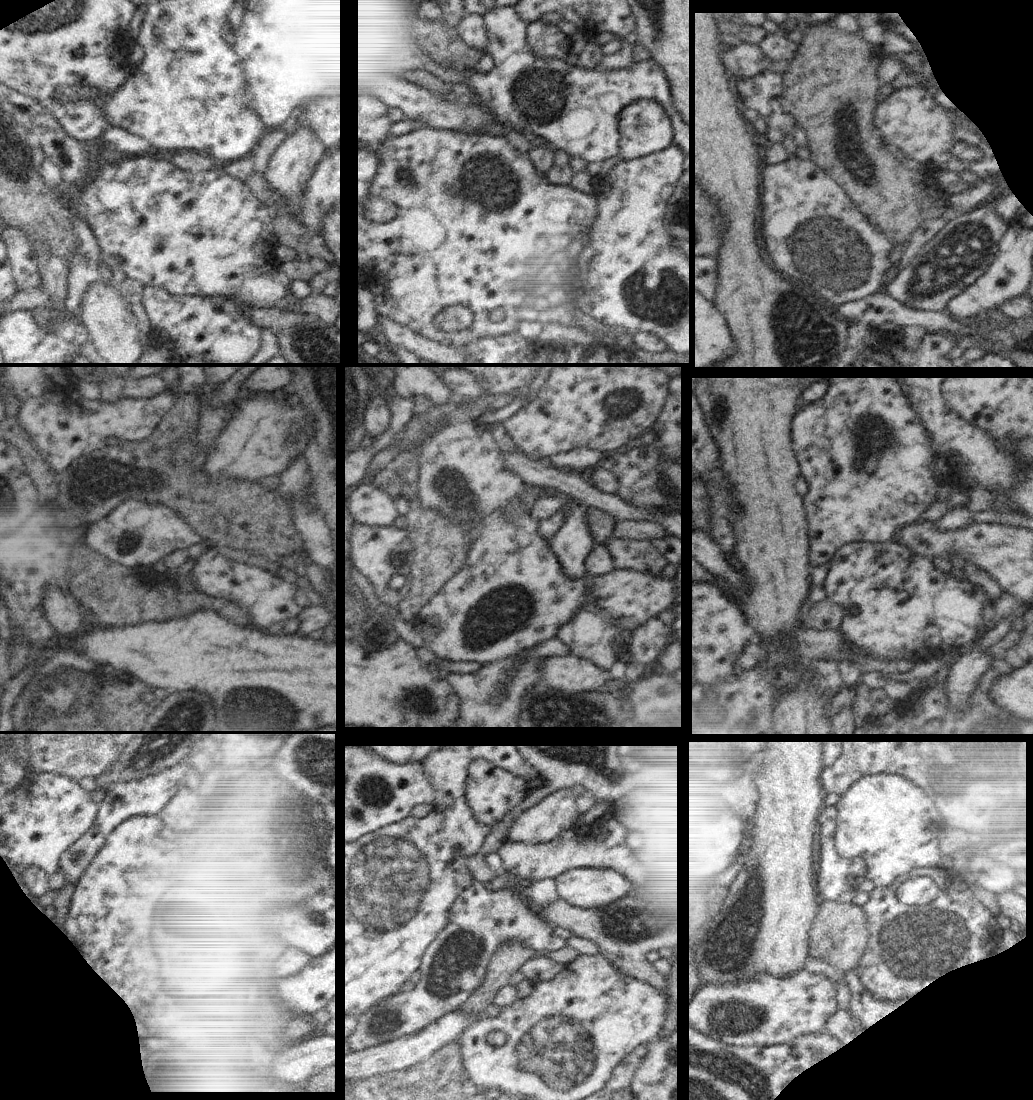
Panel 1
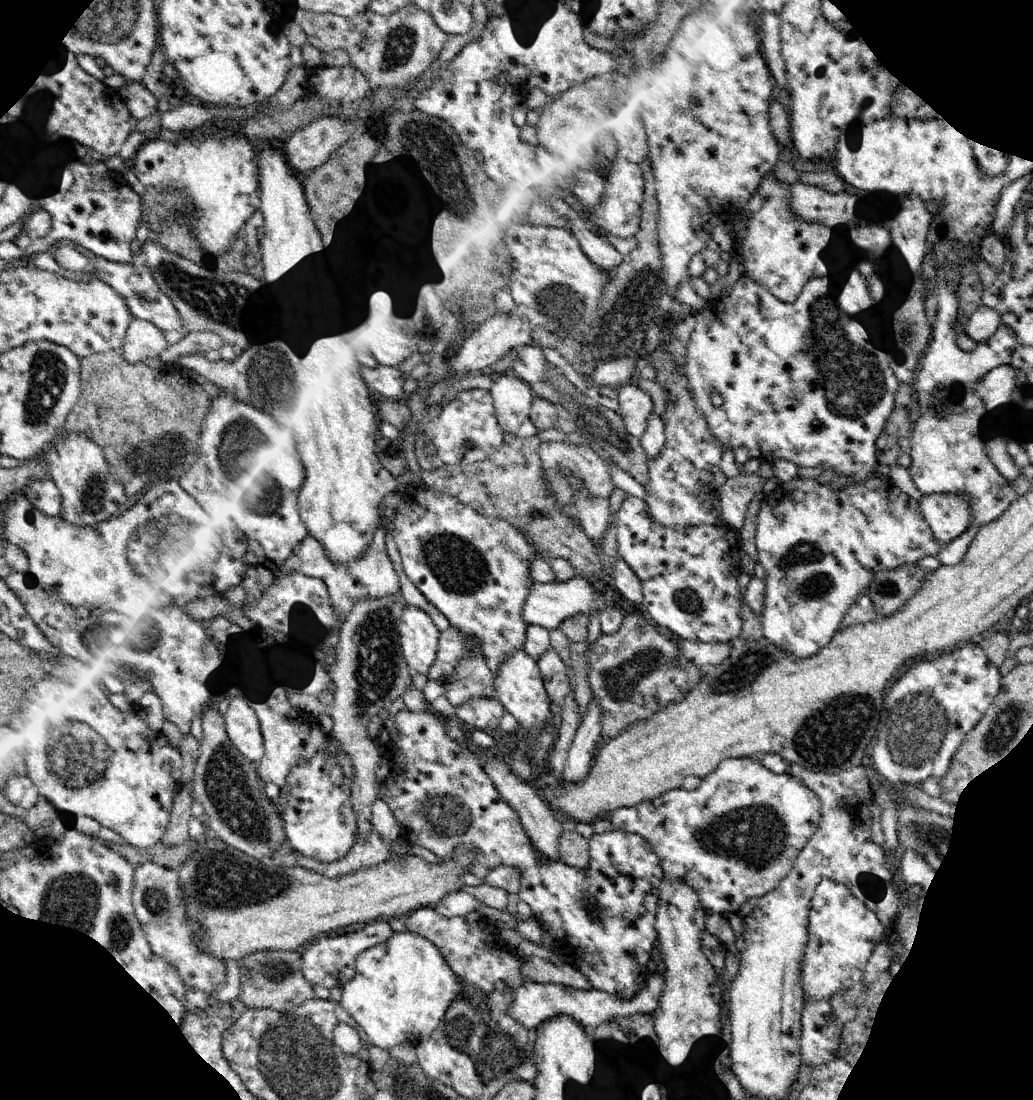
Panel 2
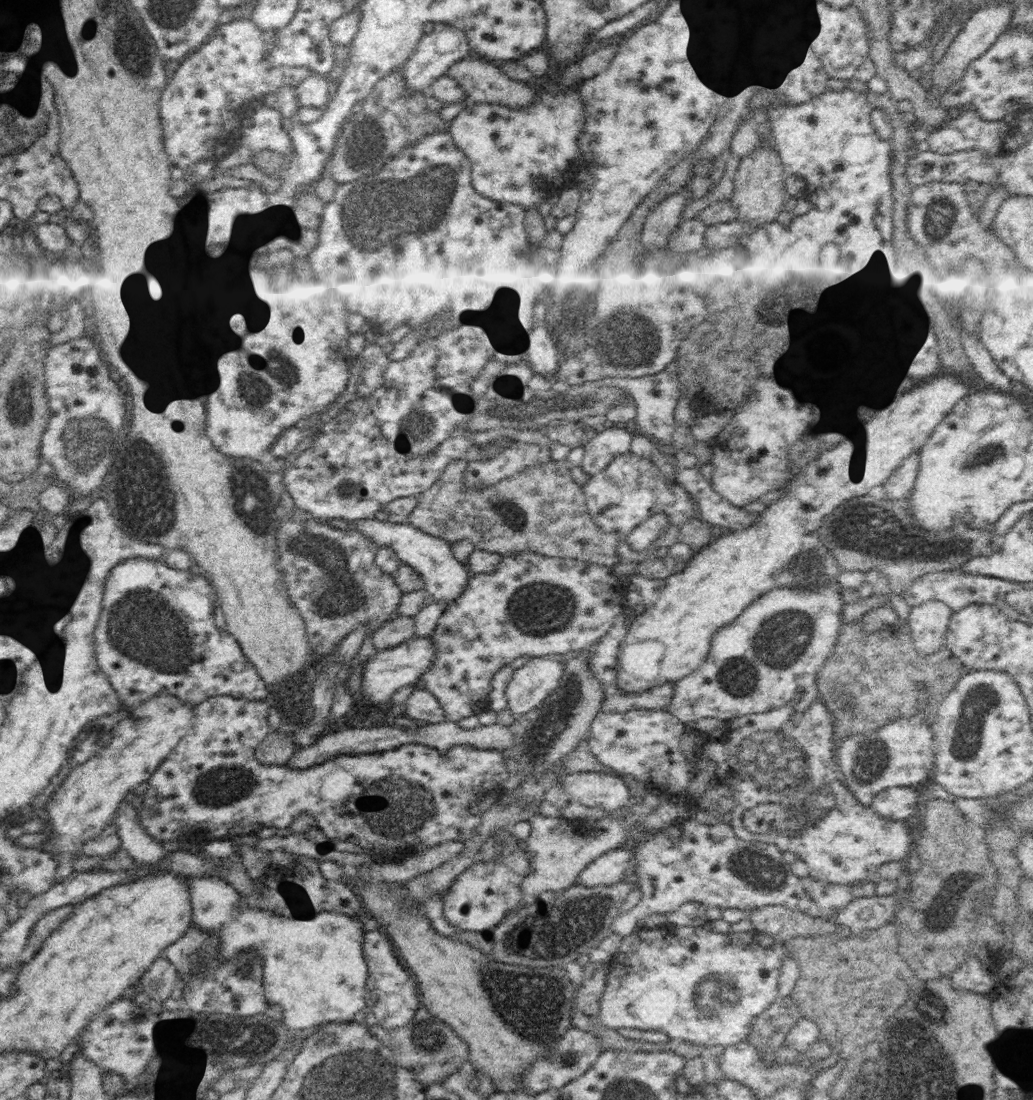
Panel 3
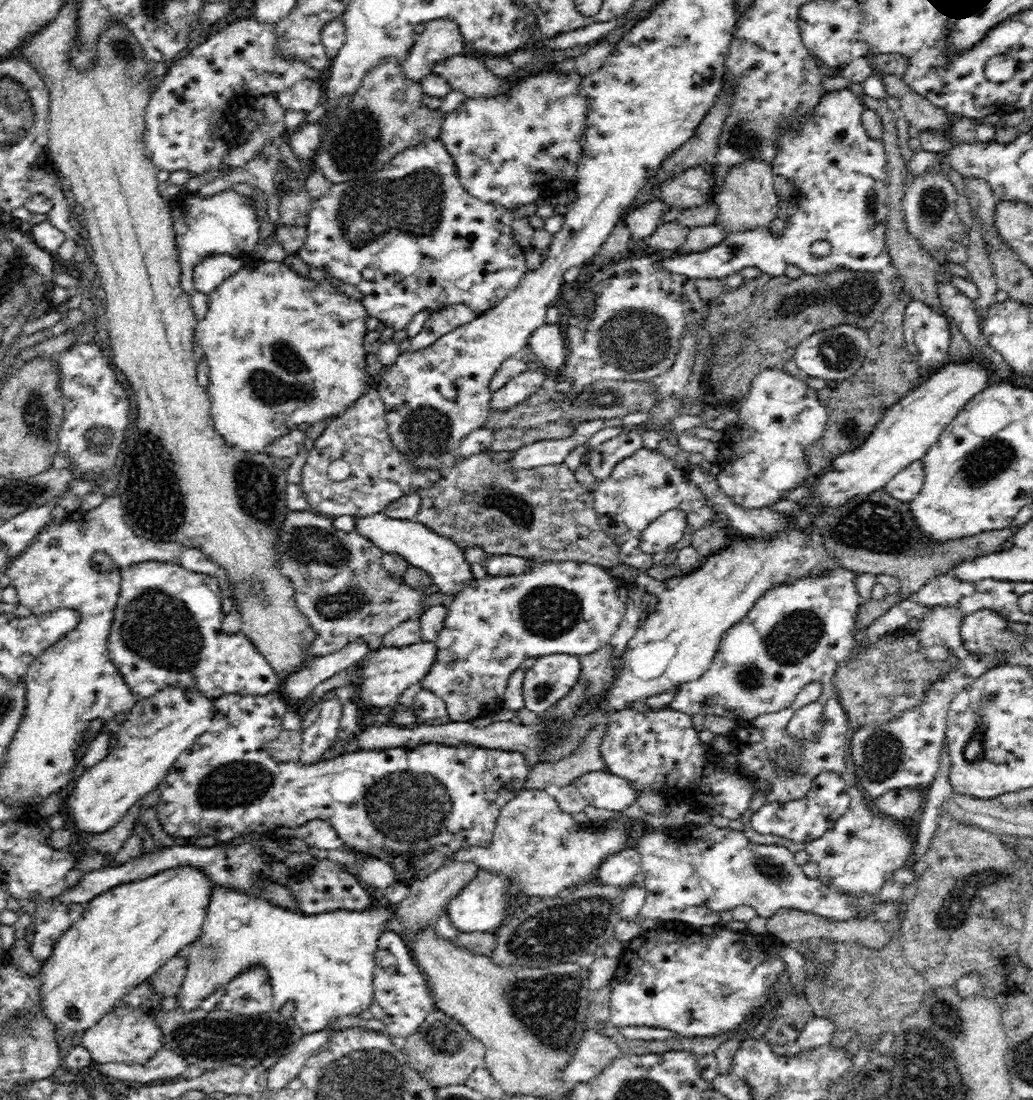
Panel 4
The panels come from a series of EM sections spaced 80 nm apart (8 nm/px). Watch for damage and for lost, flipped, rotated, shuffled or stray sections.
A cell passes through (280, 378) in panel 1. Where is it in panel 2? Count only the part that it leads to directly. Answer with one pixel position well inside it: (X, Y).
(540, 45)

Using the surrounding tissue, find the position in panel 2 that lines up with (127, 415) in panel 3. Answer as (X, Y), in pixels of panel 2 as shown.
(900, 681)

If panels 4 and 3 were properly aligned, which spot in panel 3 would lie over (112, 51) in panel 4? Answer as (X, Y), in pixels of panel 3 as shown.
(122, 51)

